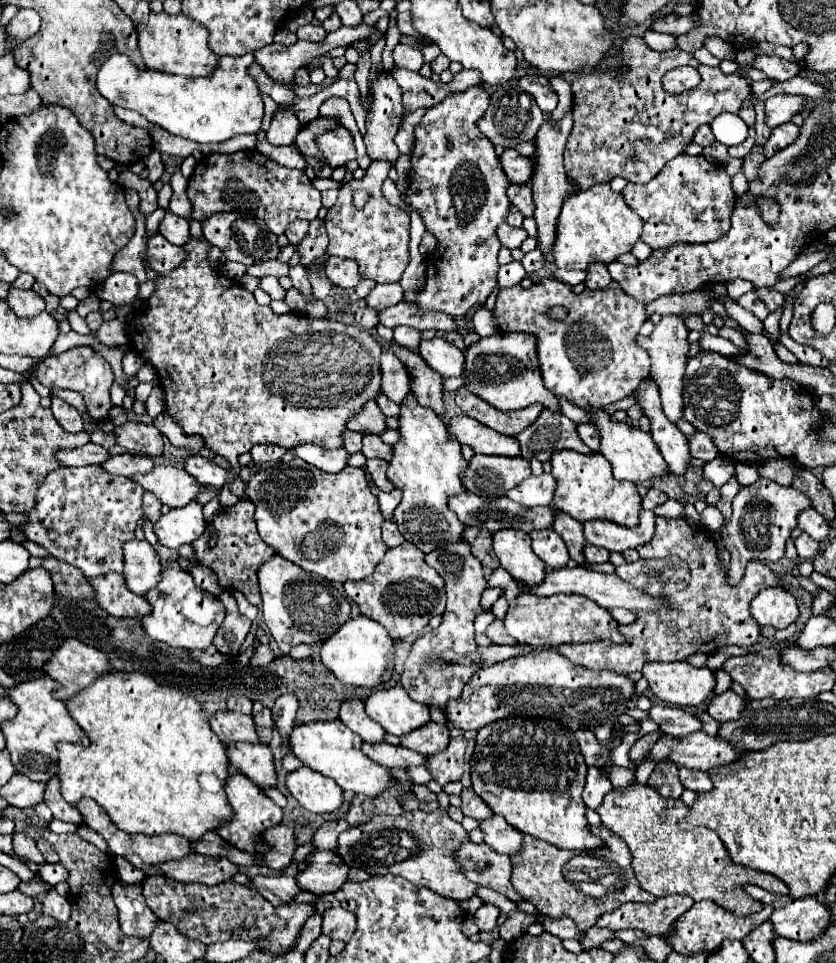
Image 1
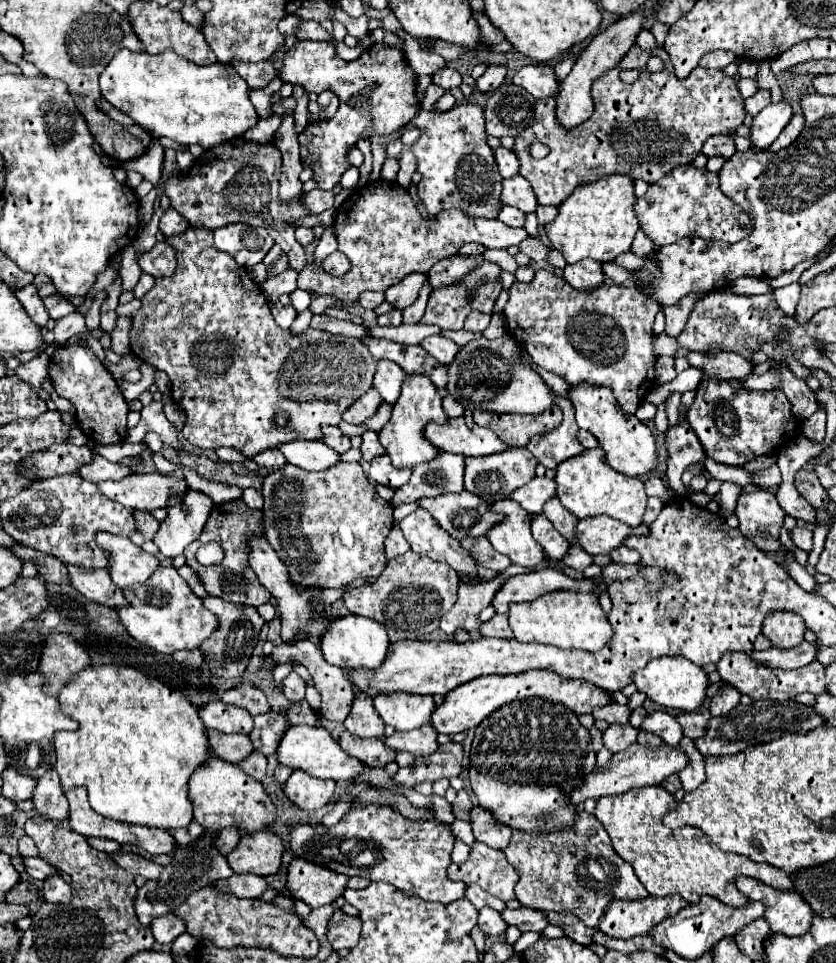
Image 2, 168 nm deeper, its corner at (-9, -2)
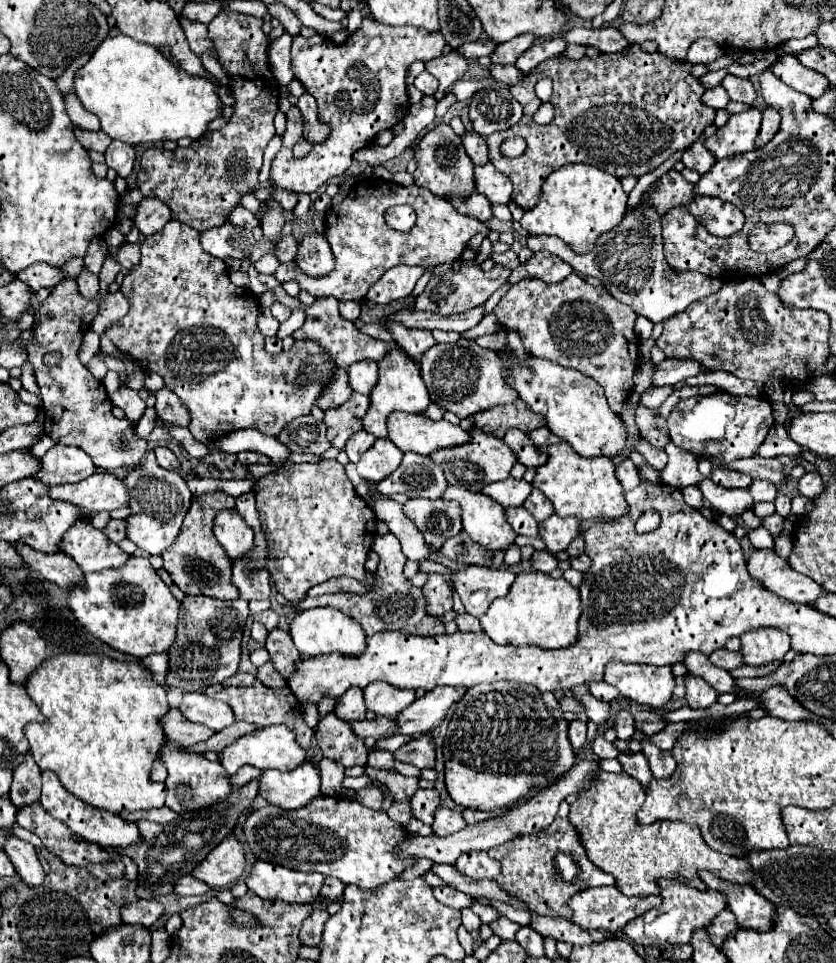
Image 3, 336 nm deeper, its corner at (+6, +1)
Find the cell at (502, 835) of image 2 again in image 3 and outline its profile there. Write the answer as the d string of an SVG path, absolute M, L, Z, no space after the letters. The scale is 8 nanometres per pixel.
M437 808L437 814L435 814L435 822L433 822L433 832L437 836L449 836L449 834L455 834L459 830L463 830L467 826L461 810L451 810L451 808Z

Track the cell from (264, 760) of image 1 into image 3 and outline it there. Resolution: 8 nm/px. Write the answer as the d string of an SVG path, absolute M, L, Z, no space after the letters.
M171 708L167 714L165 714L165 720L161 720L163 724L163 730L165 730L165 736L169 742L177 744L177 746L193 746L197 742L205 742L209 740L215 732L209 730L207 726L201 726L201 724L195 724L195 722L189 722L181 712L179 708Z

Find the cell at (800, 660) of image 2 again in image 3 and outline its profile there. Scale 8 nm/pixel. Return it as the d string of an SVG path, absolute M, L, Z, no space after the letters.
M727 648L715 650L715 652L709 656L709 660L711 660L715 666L723 668L723 670L735 670L735 668L739 668L739 666L745 664L741 652L729 652Z

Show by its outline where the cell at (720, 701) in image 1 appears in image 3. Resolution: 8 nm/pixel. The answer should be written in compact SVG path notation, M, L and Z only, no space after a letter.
M689 676L685 686L687 686L685 698L687 698L691 708L709 708L711 704L717 702L717 692L703 678Z

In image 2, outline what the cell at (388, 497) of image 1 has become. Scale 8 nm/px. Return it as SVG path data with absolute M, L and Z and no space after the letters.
M438 453L432 461L416 465L410 481L396 491L392 505L398 507L402 503L416 503L422 497L460 493L464 489L464 459L464 455Z

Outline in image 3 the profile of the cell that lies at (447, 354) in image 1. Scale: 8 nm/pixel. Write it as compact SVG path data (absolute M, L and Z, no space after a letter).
M385 322L387 330L391 332L393 340L411 356L421 356L425 354L431 346L435 346L435 338L431 336L431 332L427 330L413 330L413 328L405 328L405 326L399 326L399 324L393 324L393 322Z

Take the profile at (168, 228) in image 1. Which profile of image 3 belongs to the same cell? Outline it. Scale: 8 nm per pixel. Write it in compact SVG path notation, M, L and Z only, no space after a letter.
M143 198L137 204L137 212L133 216L135 226L139 228L139 232L143 236L155 234L157 230L161 230L167 222L171 220L171 212L169 206L165 206L161 200L155 198Z

